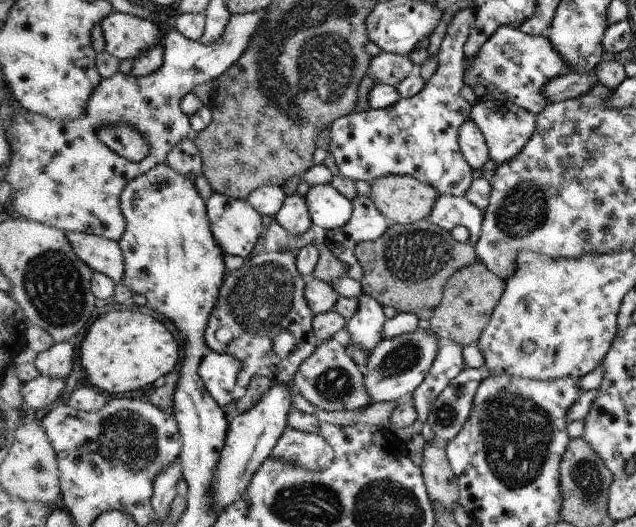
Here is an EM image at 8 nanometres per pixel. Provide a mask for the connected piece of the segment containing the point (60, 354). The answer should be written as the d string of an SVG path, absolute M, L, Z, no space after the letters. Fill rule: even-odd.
M74 342L56 344L48 351L37 356L36 365L42 376L67 380L76 363L76 345Z

